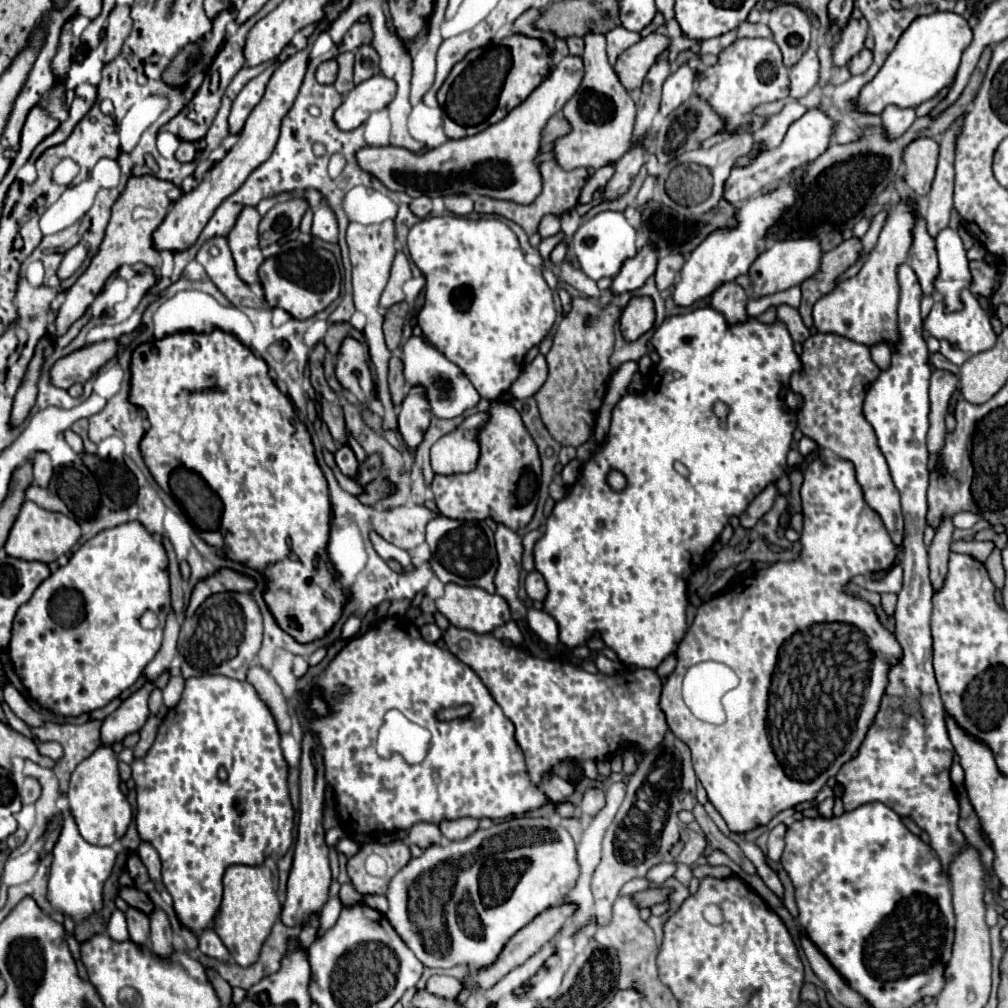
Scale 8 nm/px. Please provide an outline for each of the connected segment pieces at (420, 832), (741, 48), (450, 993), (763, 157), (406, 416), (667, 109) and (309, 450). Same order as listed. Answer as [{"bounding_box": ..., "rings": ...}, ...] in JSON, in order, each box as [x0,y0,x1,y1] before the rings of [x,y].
[{"bounding_box":[408,823,442,849],"rings":[[[416,823],[408,831],[408,841],[418,845],[420,849],[426,849],[428,845],[440,845],[442,833],[440,833],[438,825],[434,825],[434,823]]]},{"bounding_box":[696,39,788,133],"rings":[[[736,39],[718,55],[716,65],[704,67],[702,73],[696,75],[696,95],[702,101],[708,101],[708,105],[724,117],[722,131],[726,133],[744,133],[752,121],[752,109],[756,105],[786,99],[788,93],[788,69],[782,63],[780,47],[772,39]]]},{"bounding_box":[426,975,462,999],"rings":[[[432,975],[426,981],[426,991],[428,993],[434,993],[434,995],[446,997],[446,999],[456,999],[460,989],[462,989],[462,981],[450,977],[450,975]]]},{"bounding_box":[724,107,836,205],"rings":[[[820,107],[808,109],[798,121],[794,121],[790,125],[790,129],[786,131],[780,147],[760,151],[756,161],[752,161],[752,165],[734,167],[730,171],[730,177],[724,183],[724,199],[732,205],[740,205],[742,201],[746,201],[750,197],[756,197],[762,191],[768,191],[768,189],[776,187],[782,179],[790,177],[794,169],[816,161],[828,149],[834,129],[836,129],[836,121],[828,113],[824,113]]]},{"bounding_box":[398,385,432,449],"rings":[[[420,385],[410,387],[398,409],[398,431],[408,449],[416,449],[420,445],[424,431],[430,425],[430,419],[432,411],[428,399],[424,397],[424,389],[420,389]]]},{"bounding_box":[660,63,694,115],"rings":[[[684,63],[676,73],[672,73],[664,81],[660,113],[670,115],[676,107],[680,107],[694,93],[694,71]]]},{"bounding_box":[130,329,350,643],"rings":[[[220,329],[212,331],[212,333],[174,333],[168,335],[160,341],[154,343],[144,343],[140,345],[134,353],[132,353],[132,389],[130,389],[130,401],[138,407],[142,407],[148,415],[150,421],[150,431],[146,431],[144,439],[140,441],[140,451],[144,457],[146,467],[150,469],[154,481],[162,487],[162,491],[170,493],[168,487],[168,477],[176,467],[186,467],[194,473],[198,473],[222,499],[224,503],[224,513],[222,513],[222,523],[218,531],[198,531],[198,535],[216,549],[218,557],[226,557],[232,559],[236,563],[244,563],[250,569],[258,571],[260,575],[264,575],[266,579],[266,589],[268,589],[268,601],[272,601],[272,609],[276,609],[276,617],[284,617],[284,625],[288,625],[288,629],[292,629],[292,633],[296,633],[296,637],[300,637],[300,643],[312,643],[316,639],[322,639],[342,617],[344,605],[350,599],[350,593],[342,587],[340,583],[340,575],[334,569],[334,565],[328,559],[328,541],[330,541],[330,497],[328,497],[328,485],[324,479],[322,469],[316,465],[316,455],[314,455],[314,447],[310,441],[310,435],[304,427],[304,423],[296,423],[294,419],[294,407],[288,401],[286,395],[282,395],[276,387],[276,383],[270,379],[268,375],[268,365],[264,363],[264,359],[256,359],[256,355],[242,345],[236,337],[232,337],[230,333],[224,333]]]}]

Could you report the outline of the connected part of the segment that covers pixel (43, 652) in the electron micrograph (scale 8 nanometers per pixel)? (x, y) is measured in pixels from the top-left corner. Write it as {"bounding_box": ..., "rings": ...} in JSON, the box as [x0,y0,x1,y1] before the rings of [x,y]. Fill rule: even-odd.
{"bounding_box":[10,521,168,717],"rings":[[[140,521],[104,529],[86,541],[70,561],[52,573],[34,591],[32,599],[18,609],[10,639],[10,661],[30,697],[42,707],[52,709],[58,717],[90,713],[116,699],[142,675],[144,667],[160,649],[168,607],[168,555],[162,541],[156,541]],[[146,611],[156,613],[160,621],[156,629],[144,629],[140,625],[140,617]]]}

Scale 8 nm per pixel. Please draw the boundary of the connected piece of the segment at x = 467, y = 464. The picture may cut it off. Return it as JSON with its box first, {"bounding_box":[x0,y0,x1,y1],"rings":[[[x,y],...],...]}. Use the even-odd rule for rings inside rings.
{"bounding_box":[432,413,488,475],"rings":[[[474,413],[462,421],[454,431],[444,435],[432,447],[432,469],[440,475],[468,473],[478,461],[478,429],[488,421],[488,413]]]}

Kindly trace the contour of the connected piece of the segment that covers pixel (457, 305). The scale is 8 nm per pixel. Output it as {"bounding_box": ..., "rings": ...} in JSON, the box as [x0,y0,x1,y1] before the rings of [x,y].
{"bounding_box":[408,215,556,401],"rings":[[[456,215],[426,217],[410,229],[408,251],[410,259],[426,277],[426,303],[418,313],[424,339],[462,369],[480,397],[488,401],[500,399],[520,375],[528,349],[540,345],[556,319],[552,289],[544,281],[542,271],[532,267],[525,258],[514,231],[503,219],[493,216],[478,219]]]}

